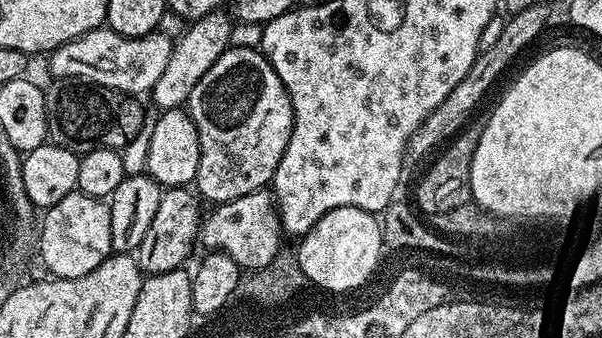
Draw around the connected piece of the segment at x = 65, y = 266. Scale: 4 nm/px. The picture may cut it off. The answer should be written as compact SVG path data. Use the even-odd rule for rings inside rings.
M79 190L66 194L62 202L50 206L44 213L44 221L38 224L38 260L49 268L55 279L82 278L82 274L90 274L94 266L102 266L108 256L113 255L111 246L111 210L101 197L91 196Z

